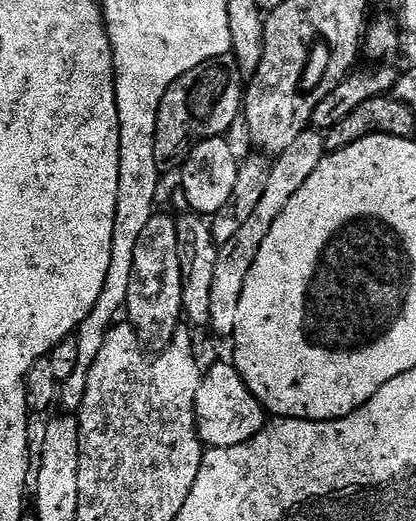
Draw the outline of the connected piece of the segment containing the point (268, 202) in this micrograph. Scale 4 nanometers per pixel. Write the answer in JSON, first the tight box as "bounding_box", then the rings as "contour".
{"bounding_box":[210,129,328,336],"contour":[[[307,129],[302,131],[288,149],[277,152],[276,158],[270,164],[270,176],[268,185],[264,188],[264,197],[260,197],[256,209],[252,212],[252,217],[244,221],[244,226],[232,237],[232,241],[221,244],[216,257],[216,274],[212,281],[212,313],[210,314],[211,332],[218,335],[233,336],[236,329],[236,317],[240,314],[240,293],[244,293],[244,281],[256,261],[256,253],[260,253],[260,245],[264,237],[268,237],[268,229],[280,217],[284,205],[316,173],[316,165],[325,159],[328,152],[326,150],[326,140],[323,132],[318,129]]]}

